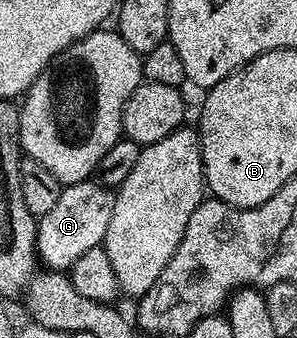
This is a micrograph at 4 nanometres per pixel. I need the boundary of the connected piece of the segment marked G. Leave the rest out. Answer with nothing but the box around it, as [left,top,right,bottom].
[35,179,115,271]

